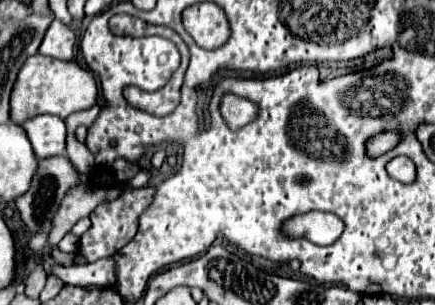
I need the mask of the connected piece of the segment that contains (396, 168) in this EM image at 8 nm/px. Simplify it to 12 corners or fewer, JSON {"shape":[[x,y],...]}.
{"shape":[[405,156],[387,162],[387,174],[399,182],[415,180],[415,164]]}

